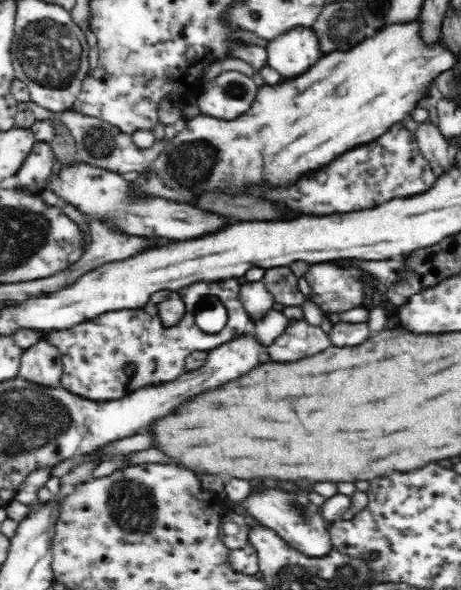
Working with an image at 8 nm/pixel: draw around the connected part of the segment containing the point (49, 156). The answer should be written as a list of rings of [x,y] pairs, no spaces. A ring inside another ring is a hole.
[[[37,141],[25,163],[17,172],[21,189],[29,187],[29,192],[39,195],[47,179],[52,177],[55,154],[49,143]]]

